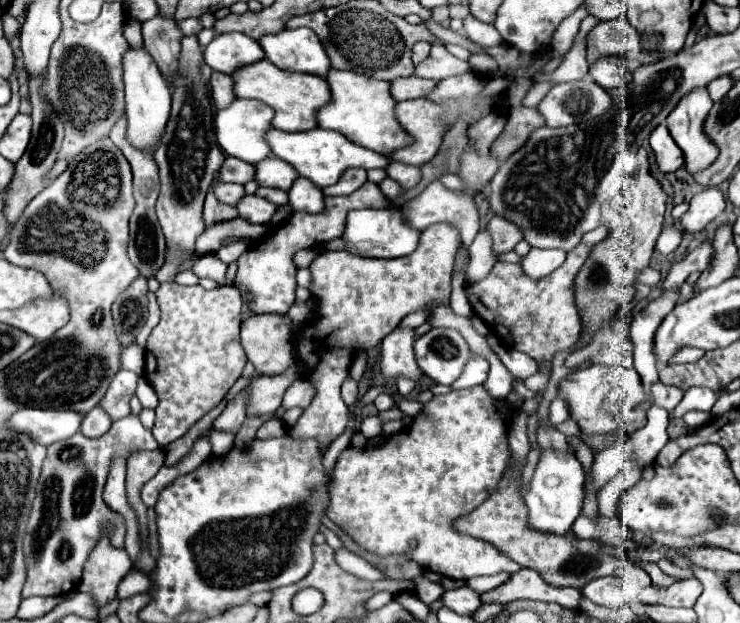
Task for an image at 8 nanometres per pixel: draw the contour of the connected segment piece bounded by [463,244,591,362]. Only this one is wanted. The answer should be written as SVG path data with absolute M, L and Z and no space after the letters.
M581 244L567 252L561 268L545 278L531 278L519 264L501 262L495 254L495 266L483 280L471 280L463 286L465 296L479 318L507 344L531 358L549 360L555 352L573 346L581 334L581 316L575 306L575 276L585 264L591 246Z

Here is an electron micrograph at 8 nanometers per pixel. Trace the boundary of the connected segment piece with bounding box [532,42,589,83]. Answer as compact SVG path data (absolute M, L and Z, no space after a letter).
M585 42L573 44L573 48L563 56L561 66L553 74L535 75L532 78L533 83L541 81L571 82L571 80L585 78L587 70L589 70L589 64L585 60L585 50L587 50Z

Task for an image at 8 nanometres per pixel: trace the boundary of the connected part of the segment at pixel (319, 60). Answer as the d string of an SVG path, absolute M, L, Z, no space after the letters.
M309 28L281 30L277 34L265 34L257 40L265 52L265 58L281 70L307 72L315 76L325 76L331 62Z

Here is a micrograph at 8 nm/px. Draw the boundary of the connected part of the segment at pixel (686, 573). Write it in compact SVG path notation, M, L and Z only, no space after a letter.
M662 558L657 564L661 570L663 570L663 572L666 574L671 574L671 576L675 576L675 578L686 580L694 577L693 571L691 569L682 569L673 564L673 562L668 558Z

